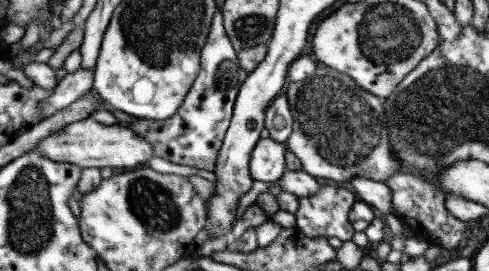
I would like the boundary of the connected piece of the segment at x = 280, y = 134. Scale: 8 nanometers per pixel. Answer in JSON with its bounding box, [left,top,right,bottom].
[265,93,293,144]

